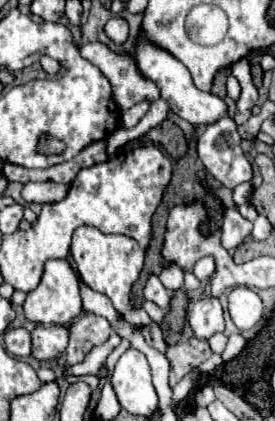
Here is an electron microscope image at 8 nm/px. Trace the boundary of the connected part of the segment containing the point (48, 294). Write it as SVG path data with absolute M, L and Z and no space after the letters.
M49 260L45 264L41 284L27 294L23 310L25 310L25 318L35 324L69 324L81 314L83 306L81 306L79 282L67 260Z

